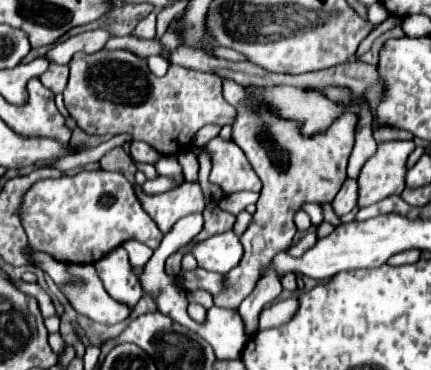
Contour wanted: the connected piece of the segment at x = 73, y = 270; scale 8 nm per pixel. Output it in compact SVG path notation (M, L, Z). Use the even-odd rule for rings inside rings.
M69 263L67 271L75 279L83 279L83 285L71 283L71 285L61 287L61 293L69 299L69 303L75 307L77 313L81 313L101 325L115 325L115 323L125 321L131 315L129 305L115 301L105 291L105 287L91 263L87 263L87 265Z

